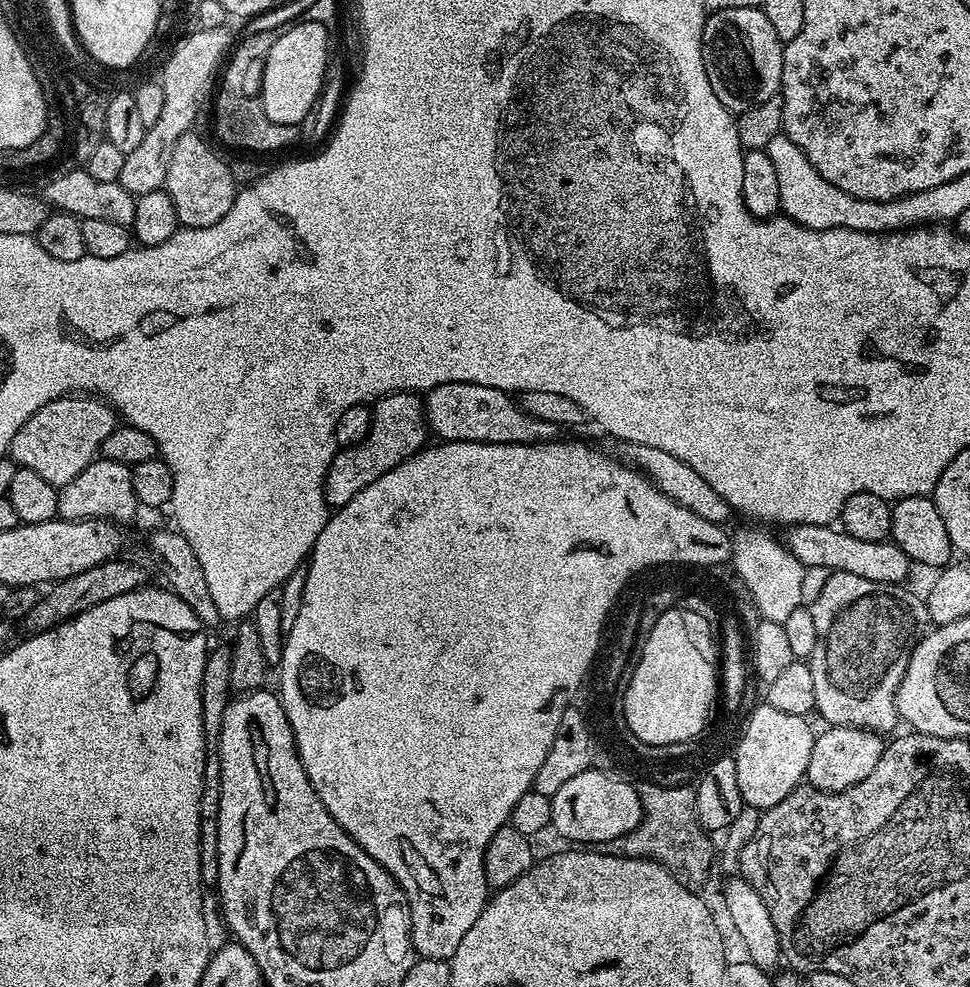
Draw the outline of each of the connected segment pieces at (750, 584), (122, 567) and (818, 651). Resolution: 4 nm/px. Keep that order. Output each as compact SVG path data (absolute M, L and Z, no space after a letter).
M744 532L735 537L732 545L731 567L745 583L750 600L756 603L759 619L783 624L787 616L801 608L804 600L804 565L772 536L764 532Z
M124 559L107 560L98 566L90 566L90 570L82 570L82 574L74 574L65 580L55 581L50 588L52 593L49 596L41 595L37 605L23 618L25 633L35 634L56 628L64 621L72 620L78 614L90 610L90 606L98 606L98 602L110 602L110 598L118 598L118 594L126 594L136 588L145 587L143 570Z
M828 572L825 575L824 585L820 588L820 593L813 600L810 600L810 607L814 614L814 626L818 629L818 643L814 645L814 654L807 661L810 666L810 674L814 674L814 702L816 703L815 711L821 712L828 719L827 723L832 726L855 726L859 720L862 720L862 712L858 710L858 698L866 694L872 686L878 684L880 678L886 678L884 674L898 674L902 662L898 662L900 656L898 652L912 652L912 649L918 637L929 627L928 606L923 599L920 600L912 592L907 592L907 587L898 584L879 584L870 582L870 578L858 578L858 574L846 574L845 572Z

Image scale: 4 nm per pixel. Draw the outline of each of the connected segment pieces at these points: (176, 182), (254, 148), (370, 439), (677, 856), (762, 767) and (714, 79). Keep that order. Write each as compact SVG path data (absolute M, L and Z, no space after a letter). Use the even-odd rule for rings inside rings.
M191 131L178 139L163 184L163 189L170 194L170 202L174 202L174 210L185 228L214 226L214 222L226 218L226 210L234 206L238 191L238 183L232 177L227 162L218 153L212 152L211 146L202 137L196 135L195 131Z
M275 31L250 33L241 44L239 41L231 49L230 59L219 77L218 87L214 92L216 132L220 135L221 142L232 148L245 148L248 152L280 152L296 140L297 129L287 124L270 122L260 104L264 59L270 54L270 46L274 46L276 37Z
M391 392L371 405L372 425L362 442L349 448L340 448L324 479L324 501L329 509L346 506L354 494L362 494L370 482L382 478L394 466L425 447L430 432L424 418L424 405L415 392Z
M641 783L638 788L644 807L644 819L630 834L622 838L610 838L610 842L598 842L594 850L598 854L610 854L618 858L642 858L661 864L678 882L688 888L699 889L699 884L712 868L713 837L705 832L696 817L696 789L692 786L654 785Z
M767 702L757 703L747 716L742 726L748 729L748 736L739 733L744 744L740 743L736 751L738 790L749 809L773 808L786 798L786 794L801 787L807 777L814 731L805 717L774 710Z
M757 6L755 8L727 8L717 12L708 12L704 17L702 30L702 62L706 66L706 78L710 78L710 86L714 86L714 94L718 94L718 102L726 106L729 112L739 114L750 110L753 104L766 102L766 98L777 95L782 78L782 58L784 44L774 34L766 14Z

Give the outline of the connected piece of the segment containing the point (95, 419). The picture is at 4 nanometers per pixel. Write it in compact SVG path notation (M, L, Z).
M69 394L58 398L54 402L46 402L42 410L30 414L26 422L14 434L10 449L10 459L19 467L26 470L34 470L34 474L46 478L57 490L64 488L66 482L74 482L86 466L90 466L93 460L100 456L100 447L110 438L110 434L118 426L118 413L107 400L95 394Z

